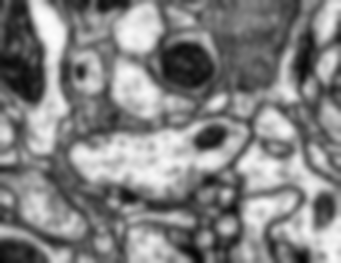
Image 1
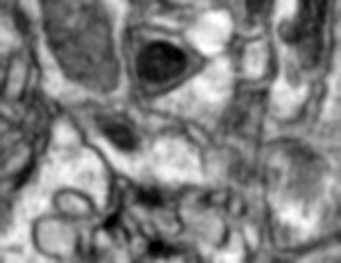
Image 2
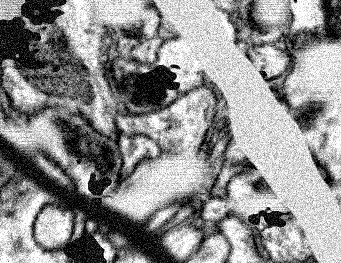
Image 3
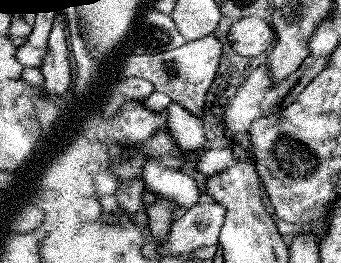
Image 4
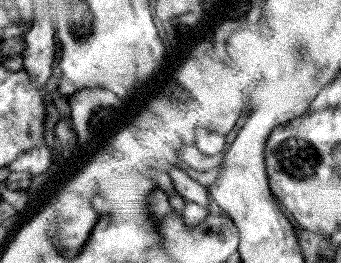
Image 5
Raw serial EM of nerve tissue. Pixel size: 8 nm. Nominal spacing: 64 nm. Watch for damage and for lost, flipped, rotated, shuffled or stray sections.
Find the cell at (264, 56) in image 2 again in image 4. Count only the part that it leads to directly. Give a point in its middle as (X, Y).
(251, 36)

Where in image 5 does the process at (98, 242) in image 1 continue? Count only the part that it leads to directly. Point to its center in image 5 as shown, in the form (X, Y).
(211, 245)

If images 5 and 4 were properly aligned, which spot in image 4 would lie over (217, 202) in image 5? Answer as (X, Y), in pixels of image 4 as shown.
(204, 193)

